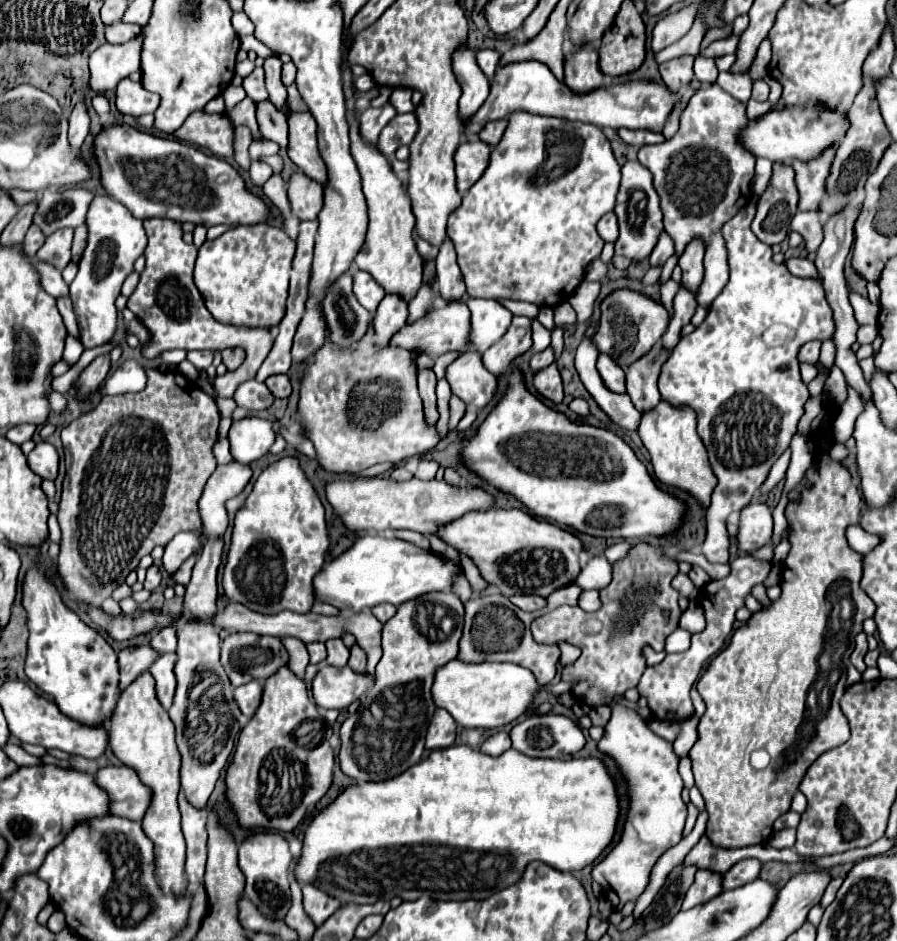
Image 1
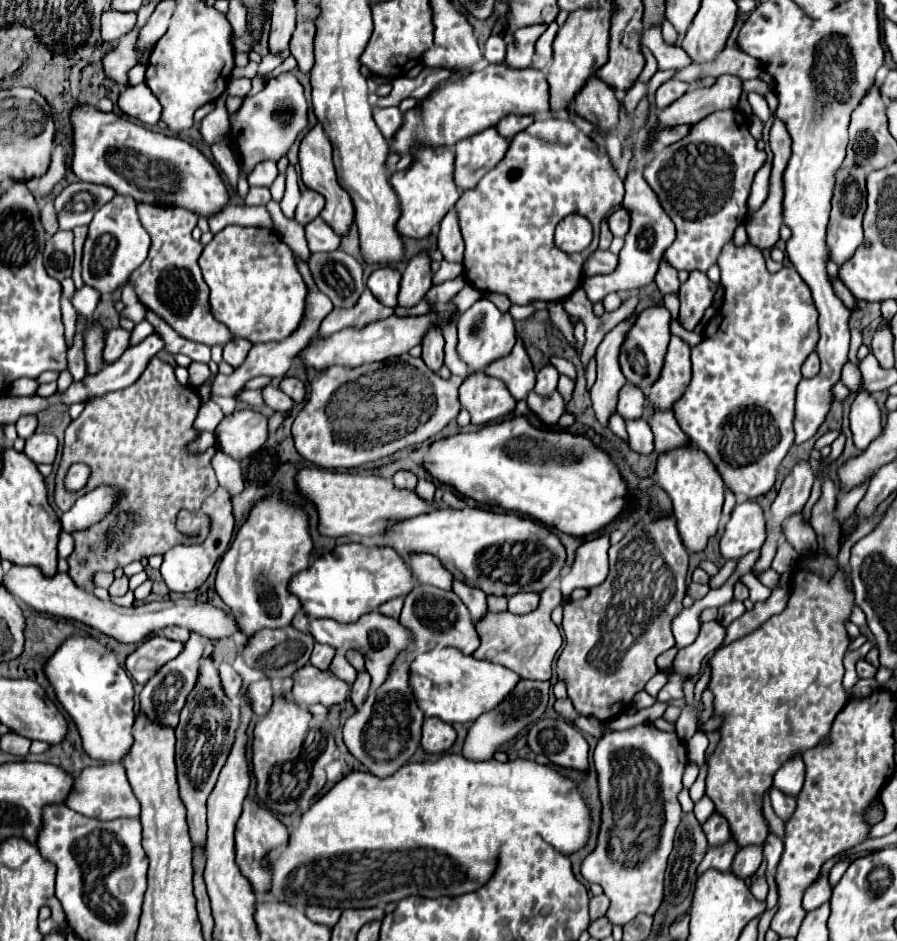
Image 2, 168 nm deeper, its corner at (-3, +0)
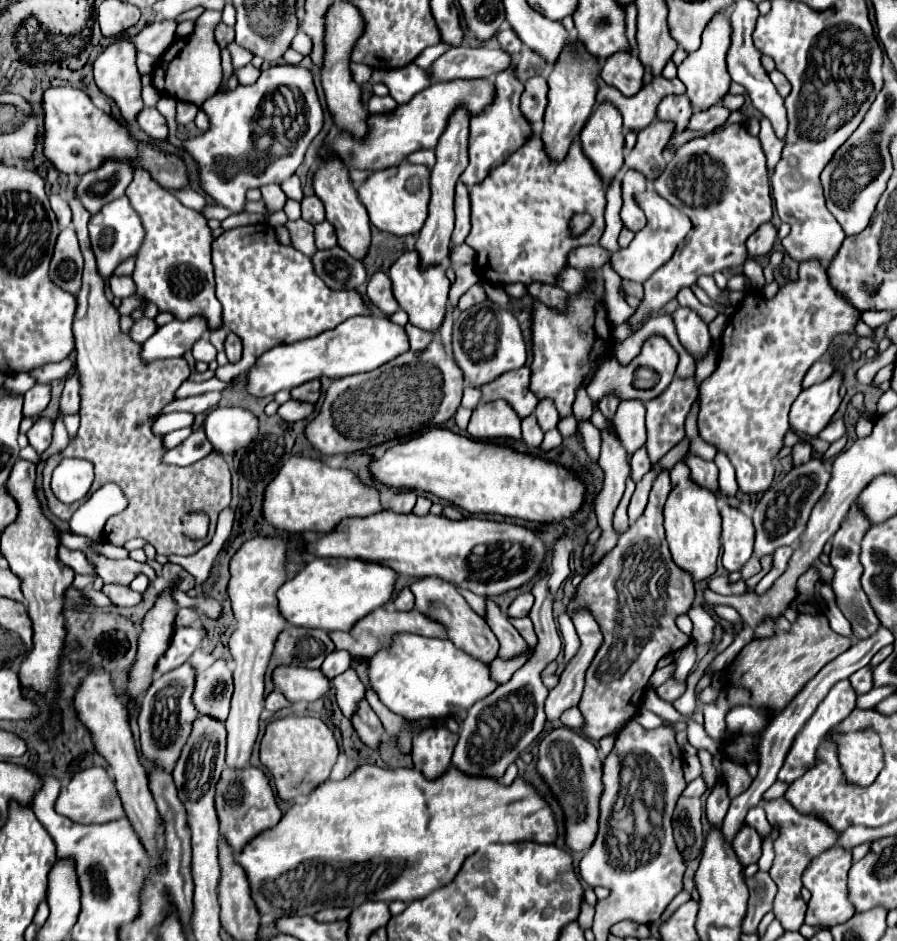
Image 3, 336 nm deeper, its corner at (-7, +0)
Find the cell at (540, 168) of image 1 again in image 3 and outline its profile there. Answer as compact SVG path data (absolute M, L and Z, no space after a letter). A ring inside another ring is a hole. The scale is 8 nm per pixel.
M540 135L528 139L520 151L510 155L506 163L496 167L480 185L470 189L472 201L472 231L466 237L466 243L478 251L474 267L480 279L490 283L556 283L556 273L566 267L566 255L572 247L580 245L596 245L604 231L604 207L606 207L606 187L592 163L580 151L580 145L574 143L568 155L560 163L552 163L540 141ZM578 213L588 213L592 217L592 225L582 233L572 237L570 221Z

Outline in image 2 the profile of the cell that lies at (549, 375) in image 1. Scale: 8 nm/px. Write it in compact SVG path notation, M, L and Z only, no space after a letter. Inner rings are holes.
M558 389L550 397L542 397L536 391L528 393L528 407L546 423L546 425L556 425L562 413L566 411L564 397L558 393Z

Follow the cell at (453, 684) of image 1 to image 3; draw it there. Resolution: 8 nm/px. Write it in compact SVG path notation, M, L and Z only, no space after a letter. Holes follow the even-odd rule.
M394 633L390 645L368 659L368 681L392 713L410 721L440 719L458 709L468 709L498 687L490 679L488 665L458 649L452 641L414 633Z

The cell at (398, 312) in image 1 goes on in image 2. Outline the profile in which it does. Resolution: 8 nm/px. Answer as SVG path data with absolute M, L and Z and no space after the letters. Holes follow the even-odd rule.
M420 253L408 261L402 273L400 291L398 291L398 307L408 309L418 305L430 287L432 287L430 259L426 257L426 253Z

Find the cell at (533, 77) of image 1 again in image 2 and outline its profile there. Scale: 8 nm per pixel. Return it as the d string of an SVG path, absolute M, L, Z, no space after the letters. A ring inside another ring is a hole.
M506 63L484 65L482 69L472 69L464 79L448 79L446 85L440 85L422 101L420 111L414 111L414 109L408 111L404 115L402 129L396 133L396 137L390 143L390 149L398 151L398 153L408 153L416 145L454 147L458 141L468 139L472 135L478 135L488 127L494 127L506 115L542 115L542 113L552 113L552 109L550 109L550 85L548 85L546 75L542 71L538 71L534 67L514 69L514 67L508 67Z

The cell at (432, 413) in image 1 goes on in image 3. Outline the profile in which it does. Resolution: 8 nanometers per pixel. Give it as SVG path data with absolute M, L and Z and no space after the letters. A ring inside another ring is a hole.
M406 251L402 253L396 263L390 267L388 277L392 279L392 291L396 295L398 305L408 313L410 323L426 329L426 331L438 331L438 327L444 321L446 315L446 303L448 303L448 291L450 281L446 277L446 271L442 265L426 265L422 267L418 251Z

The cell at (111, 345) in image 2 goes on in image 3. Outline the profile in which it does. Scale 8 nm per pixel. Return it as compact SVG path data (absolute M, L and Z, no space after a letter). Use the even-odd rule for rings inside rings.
M140 319L134 323L134 327L130 329L130 337L136 339L138 343L144 343L146 339L150 339L154 333L156 333L156 321L154 319Z

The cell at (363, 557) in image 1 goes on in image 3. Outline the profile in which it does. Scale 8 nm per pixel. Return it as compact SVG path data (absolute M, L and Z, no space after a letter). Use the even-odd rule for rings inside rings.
M334 557L312 559L300 569L300 573L296 573L292 579L286 579L278 587L278 611L288 623L296 627L348 631L364 615L390 601L394 583L396 573L388 571L386 567L380 567L378 563Z

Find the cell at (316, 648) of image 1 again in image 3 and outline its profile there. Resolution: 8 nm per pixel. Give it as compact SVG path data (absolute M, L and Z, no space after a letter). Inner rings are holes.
M334 651L332 655L328 655L328 659L324 659L320 671L324 673L326 679L334 679L344 671L348 671L350 665L352 665L352 655L348 651Z

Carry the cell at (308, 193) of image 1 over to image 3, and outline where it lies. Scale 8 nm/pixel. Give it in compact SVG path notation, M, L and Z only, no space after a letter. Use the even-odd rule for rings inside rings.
M316 195L302 199L302 219L312 225L324 221L324 205Z

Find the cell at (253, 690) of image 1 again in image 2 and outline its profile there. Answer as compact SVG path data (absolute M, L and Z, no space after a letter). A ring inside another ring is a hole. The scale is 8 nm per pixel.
M270 679L254 681L254 683L246 685L242 693L248 697L250 707L252 707L252 711L258 717L264 717L268 713L270 705L272 705L272 699L274 699L274 691L272 691L272 685L270 685Z

